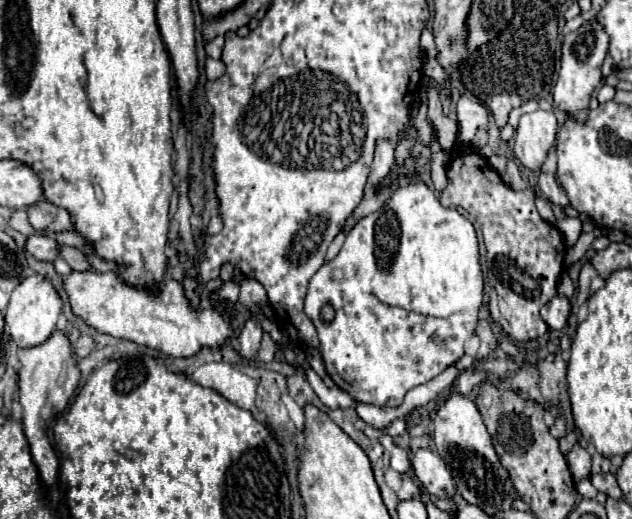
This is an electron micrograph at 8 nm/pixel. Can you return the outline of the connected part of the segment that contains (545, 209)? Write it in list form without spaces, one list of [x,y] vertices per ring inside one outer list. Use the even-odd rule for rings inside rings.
[[[536,198],[536,208],[538,208],[540,216],[542,216],[546,222],[550,222],[550,224],[556,222],[554,212],[552,212],[552,204],[550,204],[546,198]]]

